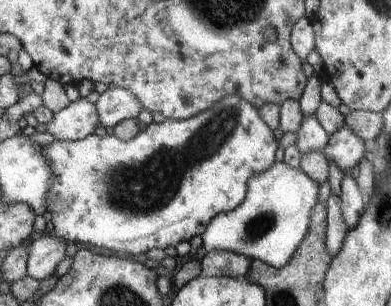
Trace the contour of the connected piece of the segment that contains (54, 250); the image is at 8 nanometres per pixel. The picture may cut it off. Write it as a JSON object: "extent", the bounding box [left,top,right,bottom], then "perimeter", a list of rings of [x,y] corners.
{"extent":[27,233,68,281],"perimeter":[[[44,233],[29,245],[27,273],[30,278],[42,281],[56,273],[66,257],[68,243],[59,236]]]}

